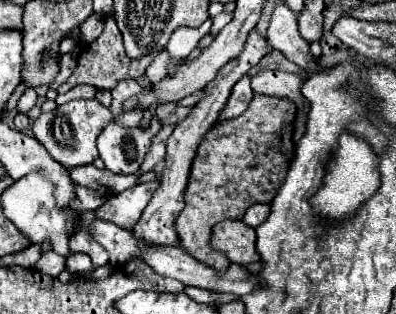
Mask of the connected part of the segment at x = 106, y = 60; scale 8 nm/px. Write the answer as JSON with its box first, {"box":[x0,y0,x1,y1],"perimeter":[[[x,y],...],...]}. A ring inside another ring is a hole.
{"box":[57,17,159,93],"perimeter":[[[107,17],[103,33],[101,33],[91,45],[87,45],[87,47],[81,51],[77,69],[73,71],[73,75],[71,75],[57,91],[59,91],[59,93],[65,93],[65,91],[69,91],[71,87],[75,87],[75,85],[79,85],[79,83],[87,83],[87,85],[93,85],[93,87],[97,87],[97,89],[109,89],[109,91],[111,91],[111,89],[113,89],[119,81],[123,81],[123,79],[139,79],[141,75],[145,75],[147,65],[155,59],[157,53],[159,53],[159,51],[153,51],[153,53],[149,53],[149,55],[145,55],[145,57],[139,57],[139,59],[129,59],[129,57],[125,55],[123,41],[121,41],[121,31],[117,29],[115,17]]]}

